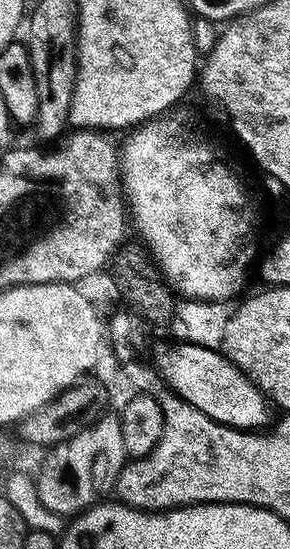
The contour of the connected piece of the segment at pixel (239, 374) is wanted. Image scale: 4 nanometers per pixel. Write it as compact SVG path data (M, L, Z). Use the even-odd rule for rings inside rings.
M172 342L169 348L160 352L160 357L154 361L155 367L163 376L164 383L176 395L182 397L190 406L202 410L214 422L225 424L231 428L245 430L260 430L274 413L273 405L254 386L254 382L242 369L229 360L223 351L206 346Z

